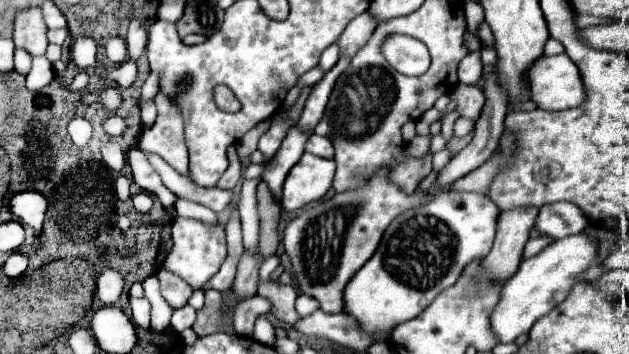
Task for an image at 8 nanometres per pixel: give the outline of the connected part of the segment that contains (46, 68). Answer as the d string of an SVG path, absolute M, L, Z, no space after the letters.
M34 57L32 71L26 75L26 89L38 91L54 81L54 67L46 57Z

